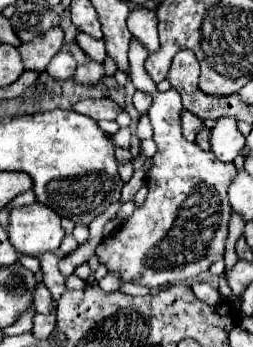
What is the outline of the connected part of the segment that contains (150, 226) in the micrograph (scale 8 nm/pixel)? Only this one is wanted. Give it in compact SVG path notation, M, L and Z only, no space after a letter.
M132 38L132 82L138 90L154 96L148 118L154 128L158 152L152 158L154 164L148 178L148 198L144 206L136 208L110 238L104 238L98 244L96 256L108 272L116 272L120 276L120 282L136 282L154 290L186 282L206 272L212 262L222 258L230 220L228 184L236 176L236 166L232 162L226 164L216 160L212 152L196 148L196 144L182 136L182 98L176 90L174 94L160 94L156 90L156 84L144 70L146 58L146 48Z

